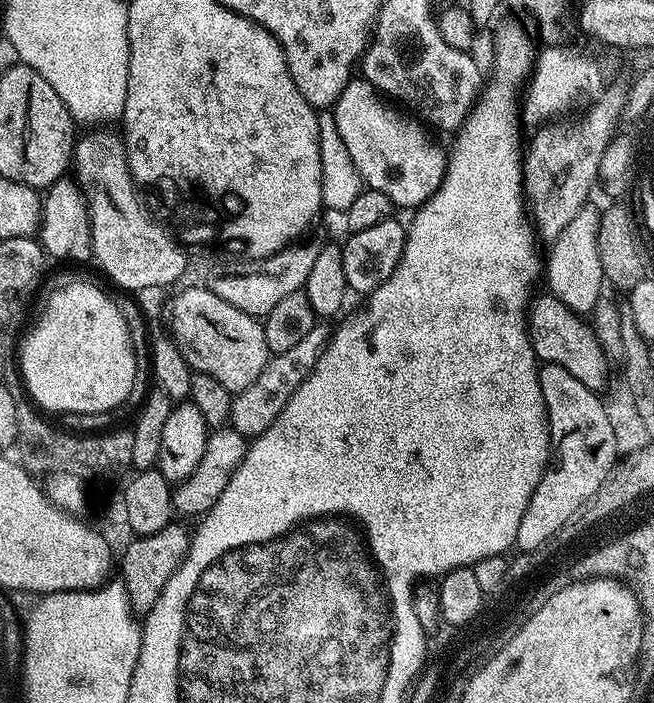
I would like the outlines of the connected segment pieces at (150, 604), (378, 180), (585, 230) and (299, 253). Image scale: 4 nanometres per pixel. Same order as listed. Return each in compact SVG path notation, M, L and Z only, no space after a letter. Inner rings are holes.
M179 522L167 524L158 534L149 536L136 536L133 544L124 552L124 557L118 560L118 576L124 585L124 593L128 595L128 605L132 608L132 615L136 618L147 616L150 610L154 610L154 602L162 594L166 582L176 572L176 567L188 553L190 539L189 529L184 529Z
M363 78L349 80L334 105L338 134L342 134L342 142L346 142L346 150L350 153L350 159L354 162L354 166L358 166L358 174L369 189L386 194L397 209L415 210L436 193L444 177L444 170L448 167L448 157L445 149L440 149L428 137L429 129L419 119L413 118L403 111L395 112L391 106L393 107L381 93L377 92L369 80Z
M586 206L578 210L578 214L566 225L566 230L558 234L556 240L551 241L552 253L546 256L547 291L556 296L570 310L581 314L591 313L595 302L605 291L606 281L602 265L598 258L598 222L601 209Z
M297 242L289 247L283 248L281 252L275 252L272 256L267 256L265 260L245 259L245 264L228 264L232 262L216 262L208 272L206 286L222 302L230 302L242 314L250 314L257 318L263 318L286 298L286 294L294 294L301 291L304 284L310 278L310 269L314 266L315 259L321 250L321 245L304 244Z

